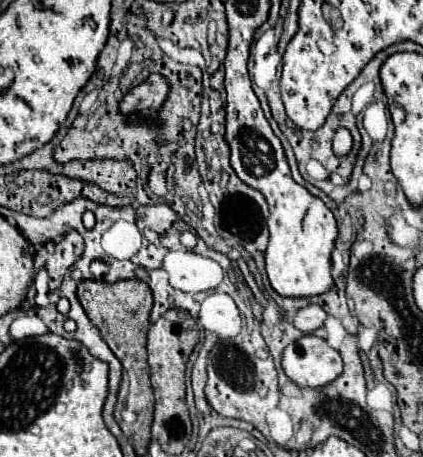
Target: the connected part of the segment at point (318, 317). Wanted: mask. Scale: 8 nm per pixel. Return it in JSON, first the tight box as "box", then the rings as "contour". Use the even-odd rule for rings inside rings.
{"box":[291,305,327,333],"contour":[[[307,305],[295,313],[291,323],[303,333],[313,333],[315,329],[323,327],[325,317],[327,317],[327,313],[319,305]]]}

